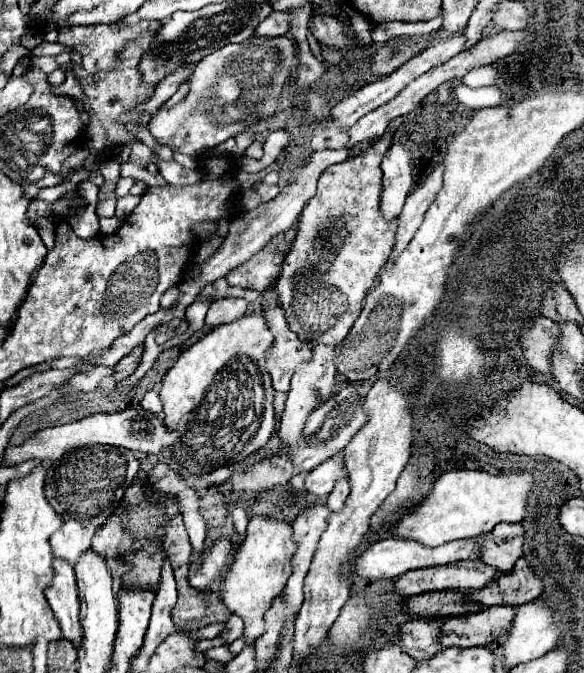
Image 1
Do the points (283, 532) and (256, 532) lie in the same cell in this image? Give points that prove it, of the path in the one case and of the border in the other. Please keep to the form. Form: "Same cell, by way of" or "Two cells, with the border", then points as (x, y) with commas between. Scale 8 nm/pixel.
Same cell, by way of (269, 534)

